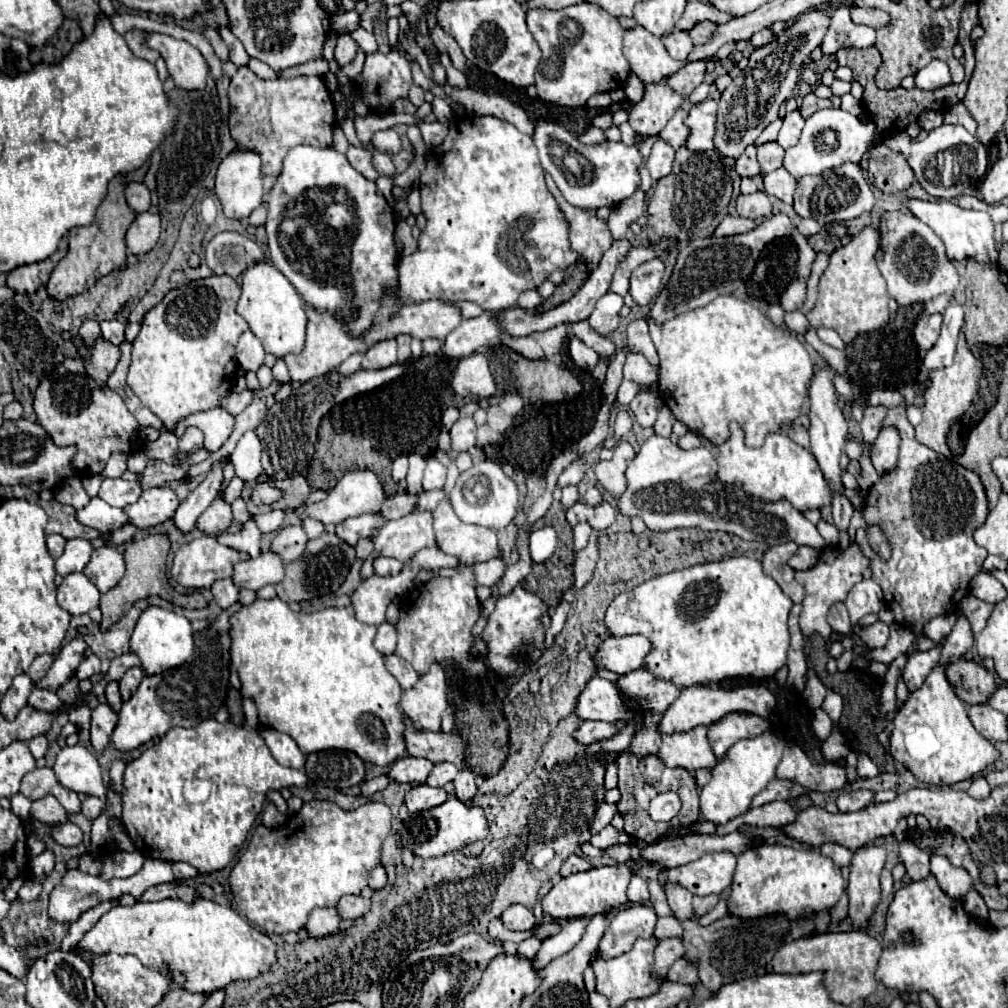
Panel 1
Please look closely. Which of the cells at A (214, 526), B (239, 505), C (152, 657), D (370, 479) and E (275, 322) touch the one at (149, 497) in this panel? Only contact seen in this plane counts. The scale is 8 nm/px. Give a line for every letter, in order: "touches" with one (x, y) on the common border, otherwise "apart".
A: apart
B: apart
C: apart
D: apart
E: apart

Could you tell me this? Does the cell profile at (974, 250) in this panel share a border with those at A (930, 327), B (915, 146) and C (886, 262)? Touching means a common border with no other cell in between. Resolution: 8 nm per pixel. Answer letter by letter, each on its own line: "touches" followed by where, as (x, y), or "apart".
A: apart
B: touches (944, 199)
C: touches (934, 233)

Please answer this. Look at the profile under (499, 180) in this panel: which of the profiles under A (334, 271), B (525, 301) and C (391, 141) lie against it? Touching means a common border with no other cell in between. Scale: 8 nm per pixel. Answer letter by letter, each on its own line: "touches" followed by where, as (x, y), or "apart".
A: touches (397, 272)
B: touches (520, 293)
C: apart

